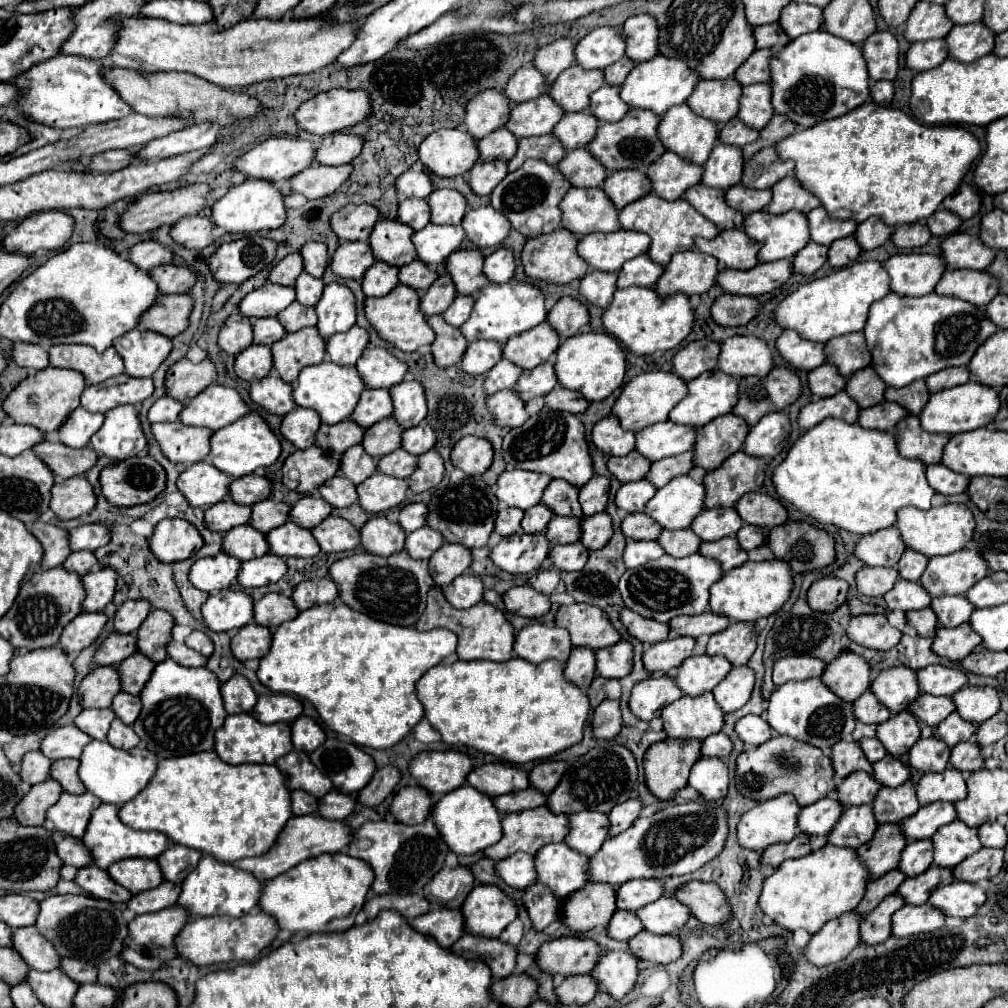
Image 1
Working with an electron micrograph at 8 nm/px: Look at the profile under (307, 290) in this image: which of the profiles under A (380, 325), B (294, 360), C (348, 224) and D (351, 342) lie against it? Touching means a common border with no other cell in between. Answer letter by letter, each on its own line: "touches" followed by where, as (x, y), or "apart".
A: apart
B: apart
C: apart
D: apart

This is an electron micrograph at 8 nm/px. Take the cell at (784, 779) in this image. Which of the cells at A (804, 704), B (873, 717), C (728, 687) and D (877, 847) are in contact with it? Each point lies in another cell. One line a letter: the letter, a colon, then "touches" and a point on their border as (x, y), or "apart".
A: touches (805, 742)
B: apart
C: apart
D: apart

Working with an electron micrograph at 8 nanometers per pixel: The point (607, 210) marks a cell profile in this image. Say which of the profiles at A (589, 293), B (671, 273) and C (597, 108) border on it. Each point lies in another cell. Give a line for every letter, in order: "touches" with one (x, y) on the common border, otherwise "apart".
A: apart
B: apart
C: apart

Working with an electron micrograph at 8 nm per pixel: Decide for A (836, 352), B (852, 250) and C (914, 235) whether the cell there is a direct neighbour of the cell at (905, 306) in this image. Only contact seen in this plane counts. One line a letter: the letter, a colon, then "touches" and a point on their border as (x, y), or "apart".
A: touches (867, 347)
B: apart
C: apart

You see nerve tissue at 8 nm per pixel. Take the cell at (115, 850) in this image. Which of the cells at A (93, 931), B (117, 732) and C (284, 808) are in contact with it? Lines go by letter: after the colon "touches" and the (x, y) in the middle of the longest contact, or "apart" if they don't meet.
A: apart
B: apart
C: touches (141, 830)

